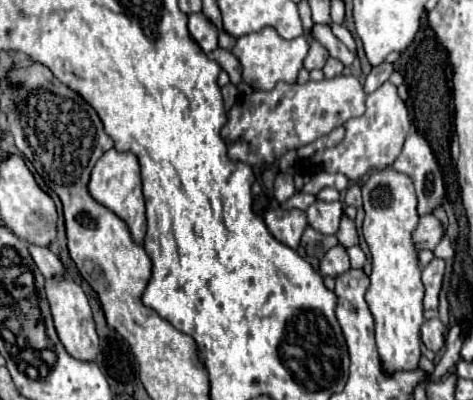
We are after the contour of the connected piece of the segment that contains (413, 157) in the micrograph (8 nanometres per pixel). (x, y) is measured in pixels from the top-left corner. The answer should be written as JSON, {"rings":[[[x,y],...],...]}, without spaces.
{"rings":[[[412,130],[406,136],[400,156],[384,170],[396,170],[412,178],[418,196],[418,214],[430,214],[442,204],[444,180],[428,140],[418,130]]]}

